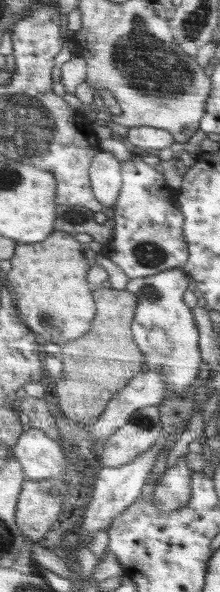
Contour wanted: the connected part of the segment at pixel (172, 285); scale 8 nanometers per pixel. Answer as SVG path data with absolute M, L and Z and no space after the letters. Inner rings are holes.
M171 268L162 274L151 277L130 279L127 289L141 298L135 321L135 339L141 347L148 346L146 351L148 368L163 374L168 387L166 398L186 392L186 388L196 380L200 372L200 350L198 350L198 327L192 314L192 306L188 306L188 290L192 283L188 281L188 271L183 268ZM162 350L164 356L156 354Z

